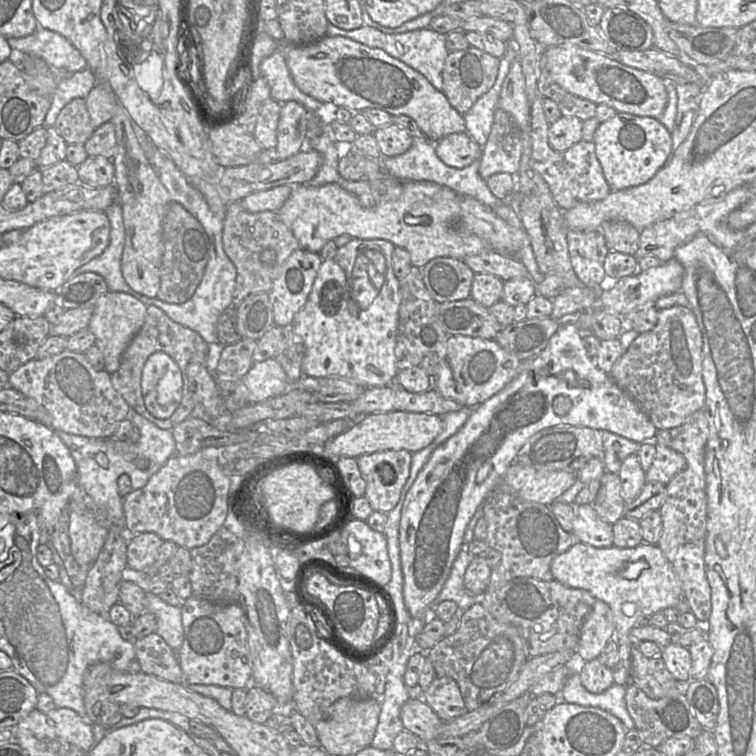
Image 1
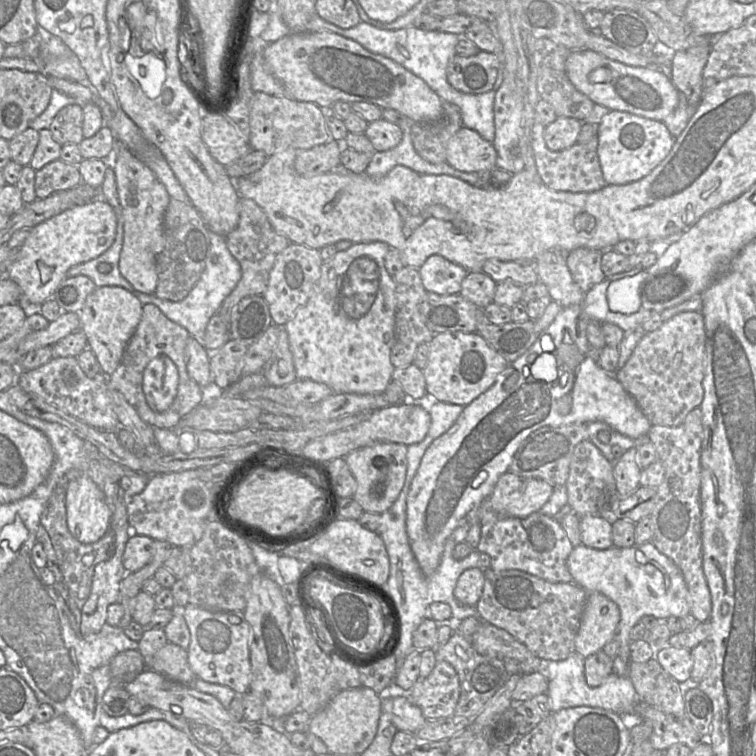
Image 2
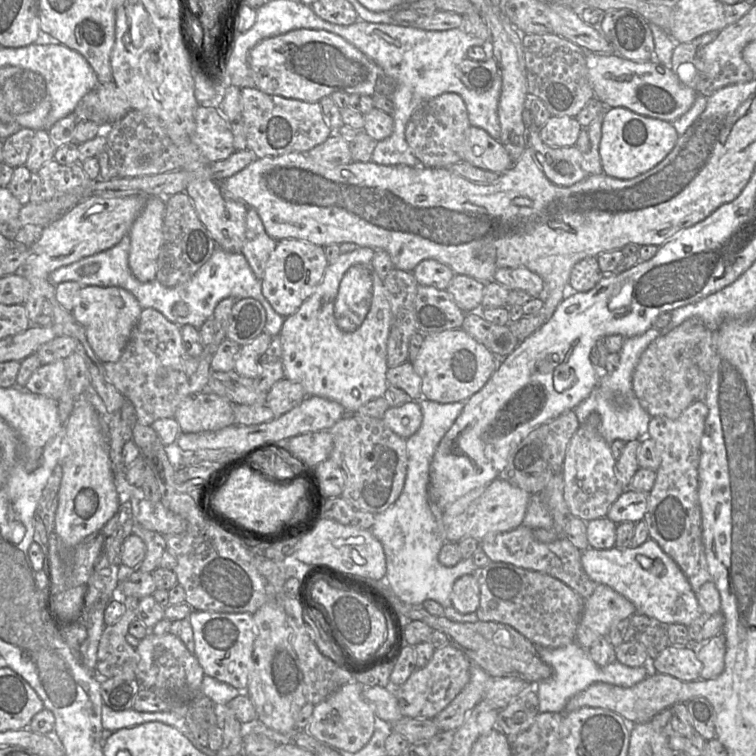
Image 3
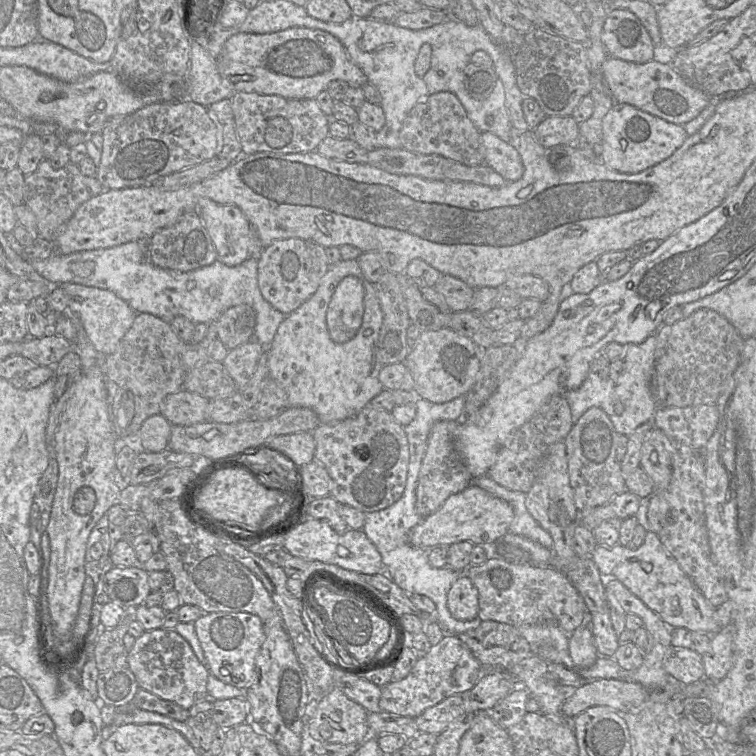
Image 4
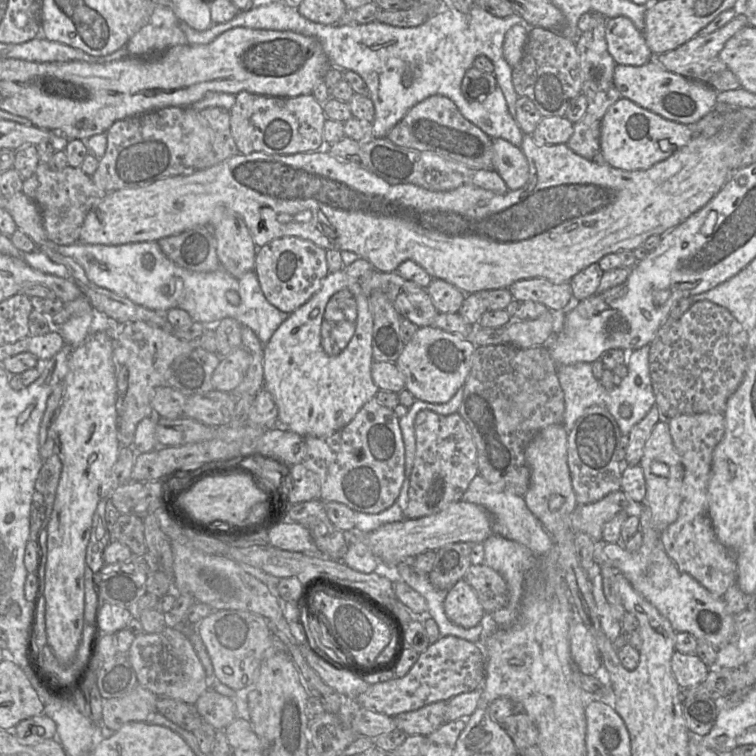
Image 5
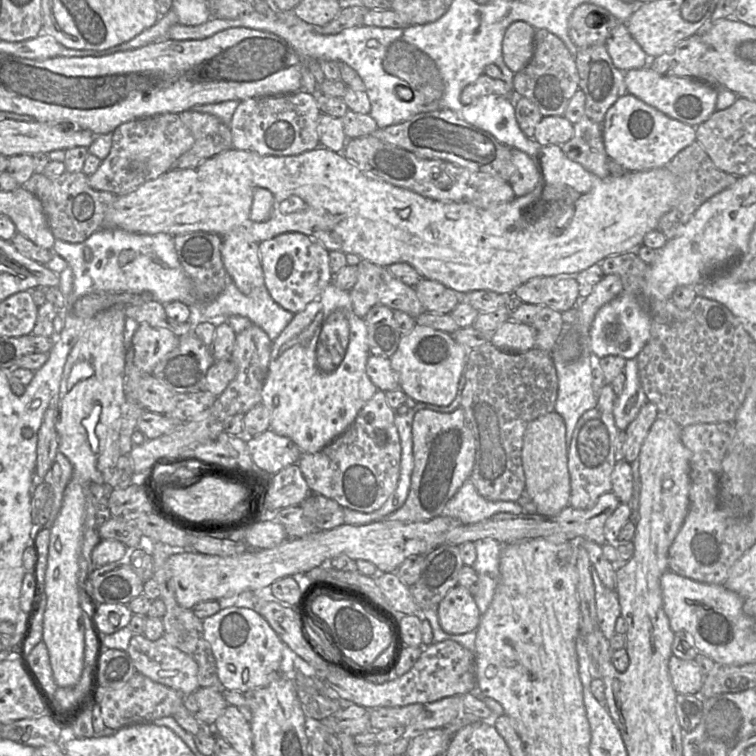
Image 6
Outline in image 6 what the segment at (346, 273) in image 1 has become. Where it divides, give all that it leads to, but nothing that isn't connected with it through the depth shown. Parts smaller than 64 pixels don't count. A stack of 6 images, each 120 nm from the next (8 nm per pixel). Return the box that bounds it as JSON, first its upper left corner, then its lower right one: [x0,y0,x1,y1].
[262,282,378,453]

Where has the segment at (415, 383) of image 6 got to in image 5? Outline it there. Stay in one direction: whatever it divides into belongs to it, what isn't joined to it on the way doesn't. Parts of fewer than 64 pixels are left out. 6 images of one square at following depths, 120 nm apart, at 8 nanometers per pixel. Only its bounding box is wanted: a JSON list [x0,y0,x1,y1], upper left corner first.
[395,326,476,403]

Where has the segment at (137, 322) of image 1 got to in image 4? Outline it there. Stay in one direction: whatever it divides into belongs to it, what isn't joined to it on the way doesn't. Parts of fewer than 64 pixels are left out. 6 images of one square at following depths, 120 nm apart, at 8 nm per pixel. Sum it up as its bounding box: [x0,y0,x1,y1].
[59,283,138,356]

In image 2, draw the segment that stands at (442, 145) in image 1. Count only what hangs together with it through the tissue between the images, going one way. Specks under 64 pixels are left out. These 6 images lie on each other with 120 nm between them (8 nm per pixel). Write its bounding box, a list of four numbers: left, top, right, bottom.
[445,126,497,175]

